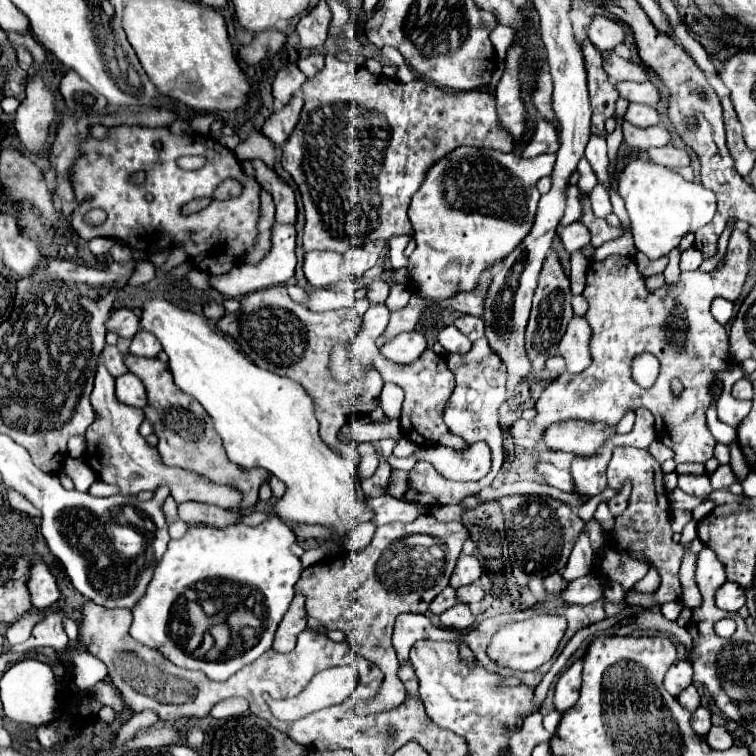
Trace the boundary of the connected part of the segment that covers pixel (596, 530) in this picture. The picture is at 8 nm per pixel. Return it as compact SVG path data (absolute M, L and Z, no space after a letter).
M501 498L499 500L505 514L505 530L507 530L507 542L509 542L509 558L513 570L519 568L527 574L535 574L539 578L545 578L549 574L559 572L571 554L573 542L581 534L583 528L589 530L593 550L599 550L605 546L605 532L599 526L599 522L585 524L567 504L553 500L553 498L541 498L541 500L529 500L529 498Z

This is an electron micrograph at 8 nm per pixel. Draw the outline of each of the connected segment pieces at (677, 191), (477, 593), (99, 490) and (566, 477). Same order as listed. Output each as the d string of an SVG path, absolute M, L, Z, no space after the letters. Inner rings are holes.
M633 160L619 174L617 192L625 200L625 208L631 218L631 230L635 246L649 260L667 256L679 246L681 238L709 224L715 216L715 194L699 182L687 182L673 170L653 164L649 160Z
M469 584L469 586L463 586L457 590L457 600L459 602L465 602L465 604L471 604L471 602L479 602L483 598L483 590L479 584Z
M93 482L91 486L89 486L89 490L87 490L91 496L115 496L119 490L115 490L115 486L111 486L111 484L105 484L105 482Z
M539 462L537 464L537 472L545 478L545 482L553 488L559 488L563 492L573 492L573 482L571 482L571 474L567 470L559 470L549 462Z

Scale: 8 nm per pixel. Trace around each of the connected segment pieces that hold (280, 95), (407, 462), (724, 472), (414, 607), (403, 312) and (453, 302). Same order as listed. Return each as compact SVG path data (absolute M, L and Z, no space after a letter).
M287 64L281 68L273 80L273 96L279 102L289 102L303 86L307 76L297 68L297 64Z
M393 454L389 456L391 468L399 468L399 470L405 470L405 472L409 472L409 470L415 466L415 462L417 462L415 456L411 456L411 458L395 458Z
M719 466L715 470L715 474L711 476L711 484L713 484L713 490L721 490L721 488L729 488L731 484L735 482L735 474L731 470L731 466Z
M433 516L417 518L411 524L391 522L391 524L377 528L373 542L363 552L325 558L319 564L305 568L301 572L301 578L295 584L295 590L305 596L307 616L319 620L327 630L343 630L347 634L347 642L349 642L351 650L357 652L359 656L371 660L373 664L377 664L384 674L383 686L381 686L379 694L371 702L359 702L355 706L357 714L367 716L367 714L375 714L375 712L385 712L389 708L399 706L407 698L407 690L397 676L397 668L399 668L397 654L391 646L391 632L393 632L395 618L401 612L425 614L429 610L431 600L449 584L451 572L455 568L457 556L459 556L461 546L467 536L469 536L469 532L461 522L437 522Z
M413 292L411 302L409 302L405 308L391 312L391 318L389 318L389 324L387 324L385 332L377 338L377 346L381 348L385 342L389 342L391 338L395 338L397 334L413 330L415 324L419 322L419 314L421 314L425 308L429 308L429 306L435 306L435 302L421 300L421 298Z
M487 270L487 274L483 274L479 286L477 286L473 292L457 294L455 298L449 298L447 302L439 302L439 306L441 306L441 308L459 310L459 312L463 312L463 314L481 316L481 312L483 312L483 298L485 298L485 292L487 292L489 280L491 280L491 272Z

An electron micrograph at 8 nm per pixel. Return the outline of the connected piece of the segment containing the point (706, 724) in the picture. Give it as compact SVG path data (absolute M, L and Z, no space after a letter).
M703 706L697 708L697 710L691 714L691 726L693 726L695 734L705 736L705 734L709 732L709 728L711 728L711 714L709 714L709 710L703 708Z

